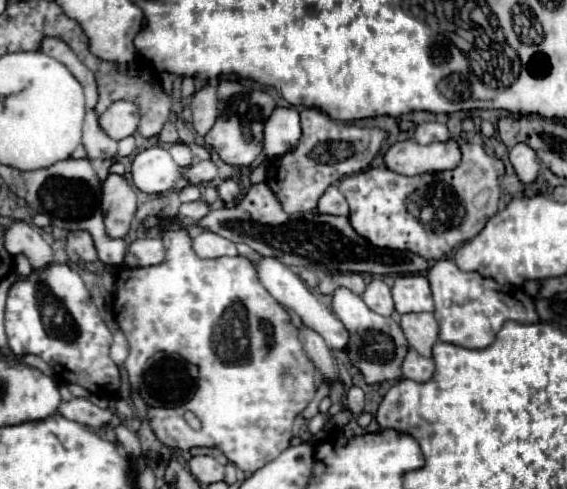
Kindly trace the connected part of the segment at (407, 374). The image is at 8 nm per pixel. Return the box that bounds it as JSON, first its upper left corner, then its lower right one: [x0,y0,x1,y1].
[403,348,435,382]

